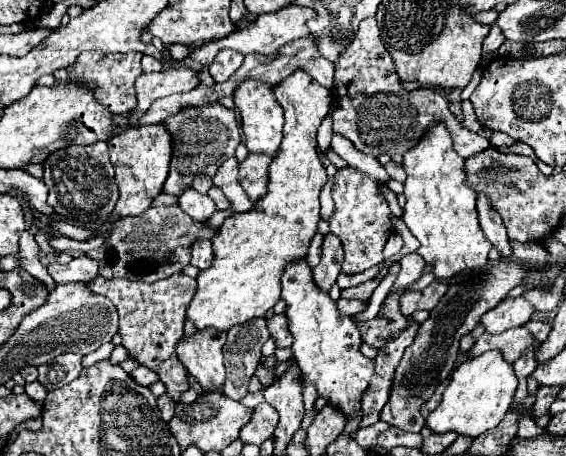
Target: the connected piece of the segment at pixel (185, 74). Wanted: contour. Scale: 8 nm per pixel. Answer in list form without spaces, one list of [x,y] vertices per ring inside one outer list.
[[[188,67],[178,69],[166,69],[160,73],[142,73],[136,81],[136,93],[138,93],[138,105],[132,111],[132,117],[128,119],[130,127],[138,127],[138,119],[142,113],[148,111],[148,107],[160,99],[174,93],[188,93],[190,89],[196,89],[200,85],[198,73]]]

